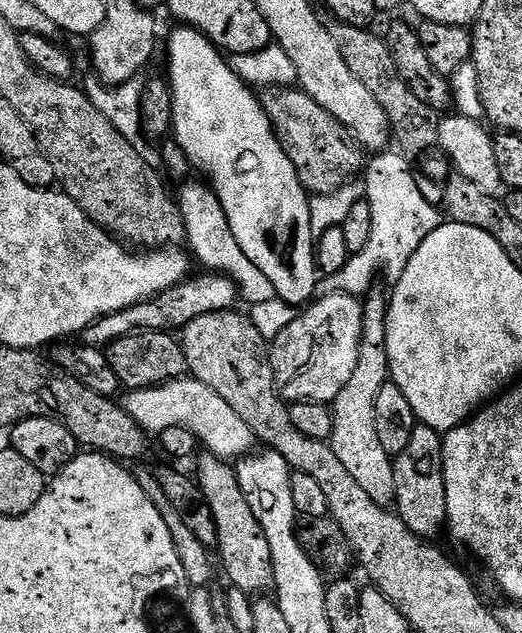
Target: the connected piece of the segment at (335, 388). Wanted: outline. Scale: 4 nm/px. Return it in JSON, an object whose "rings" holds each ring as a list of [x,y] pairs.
{"rings":[[[335,294],[318,297],[312,304],[306,305],[287,328],[279,332],[277,338],[271,342],[271,357],[275,384],[286,403],[331,404],[339,396],[339,392],[347,388],[347,380],[351,380],[351,375],[355,373],[355,364],[359,364],[364,311],[362,299],[355,295]]]}

